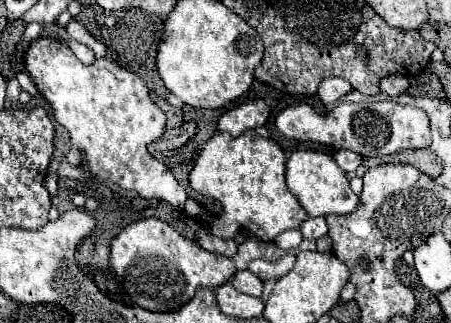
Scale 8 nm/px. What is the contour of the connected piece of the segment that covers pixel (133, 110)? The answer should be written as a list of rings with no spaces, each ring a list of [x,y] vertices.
[[[39,37],[31,43],[31,47],[25,53],[25,69],[29,77],[35,81],[39,93],[49,101],[53,109],[53,119],[69,131],[71,151],[67,153],[67,161],[71,165],[79,165],[79,151],[83,151],[87,157],[89,171],[99,179],[117,183],[123,189],[135,189],[145,199],[157,197],[173,207],[183,209],[187,199],[185,189],[167,169],[167,165],[159,163],[147,151],[147,145],[159,139],[165,131],[165,113],[151,101],[147,85],[135,73],[119,67],[107,57],[95,57],[91,65],[85,65],[73,55],[73,51],[67,45],[59,43],[53,37]]]

